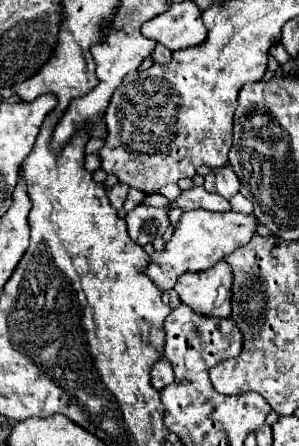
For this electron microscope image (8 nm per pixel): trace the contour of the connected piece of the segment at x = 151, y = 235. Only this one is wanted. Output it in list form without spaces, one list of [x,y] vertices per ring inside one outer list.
[[[140,204],[126,214],[128,234],[138,246],[150,244],[154,238],[162,238],[168,226],[168,212],[172,208],[154,208]]]

